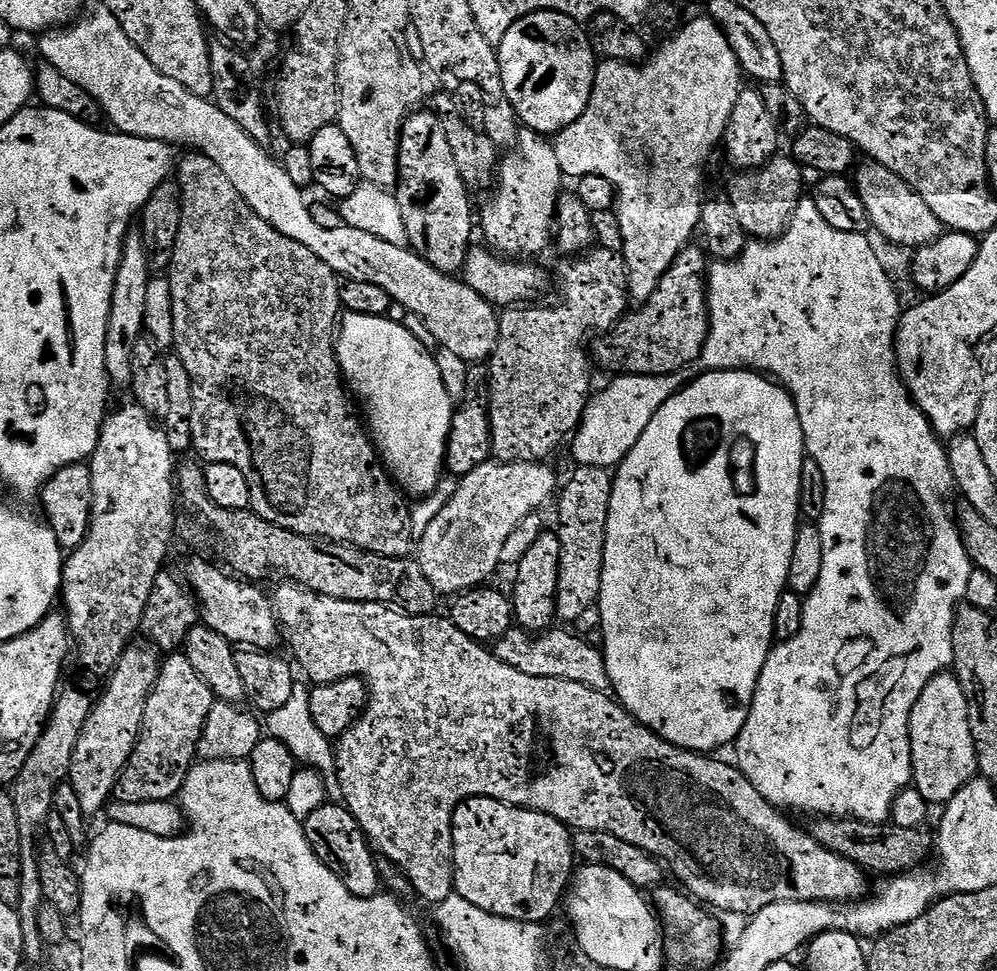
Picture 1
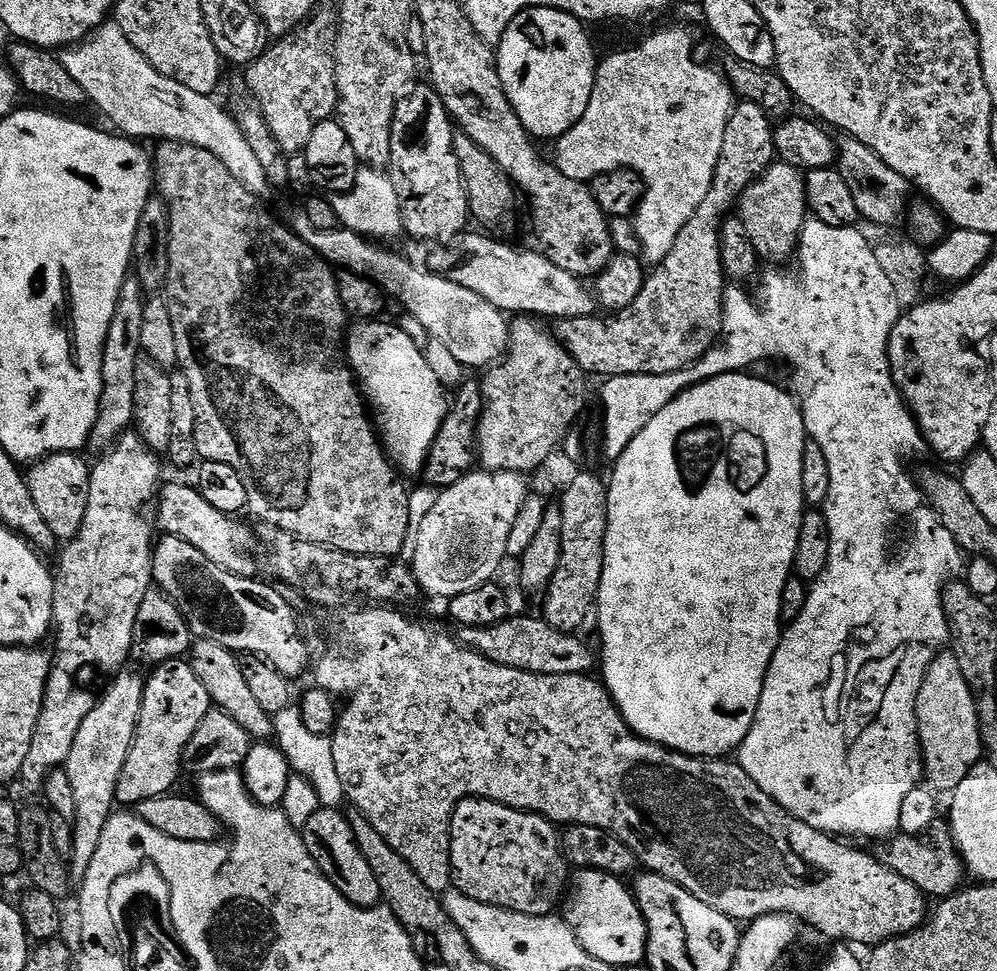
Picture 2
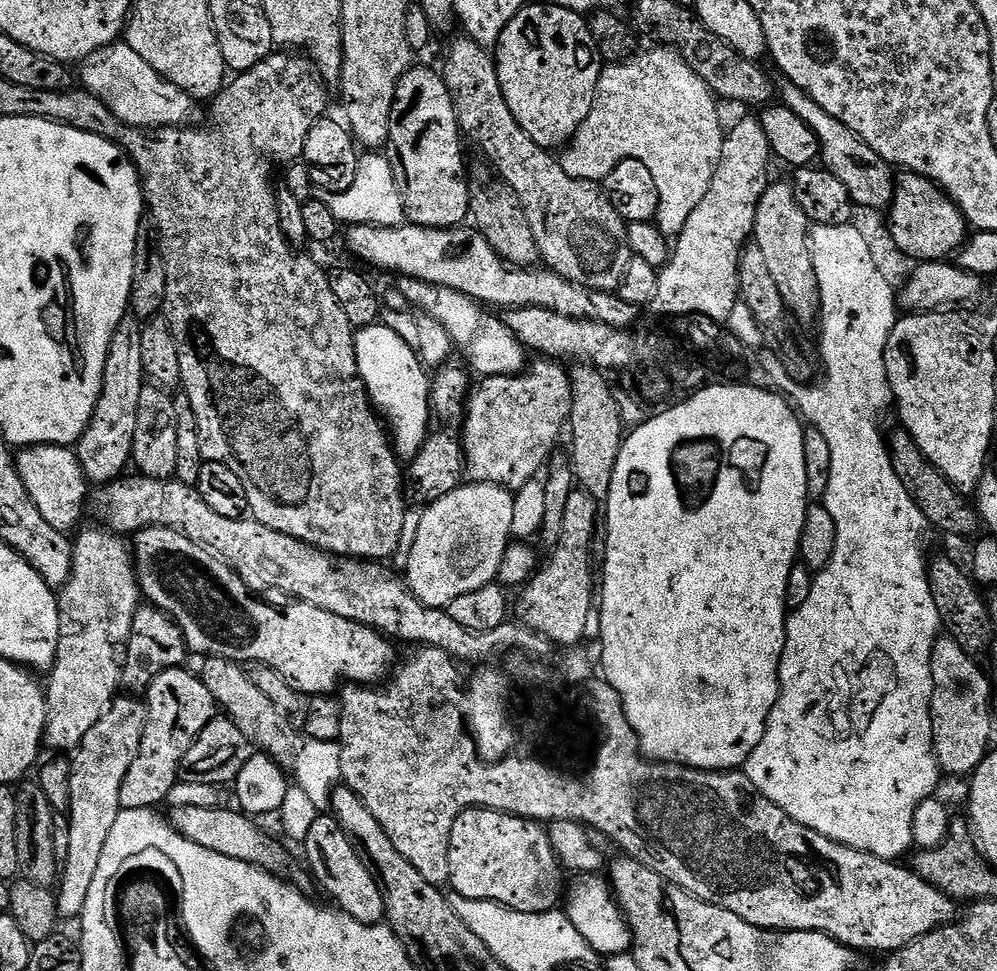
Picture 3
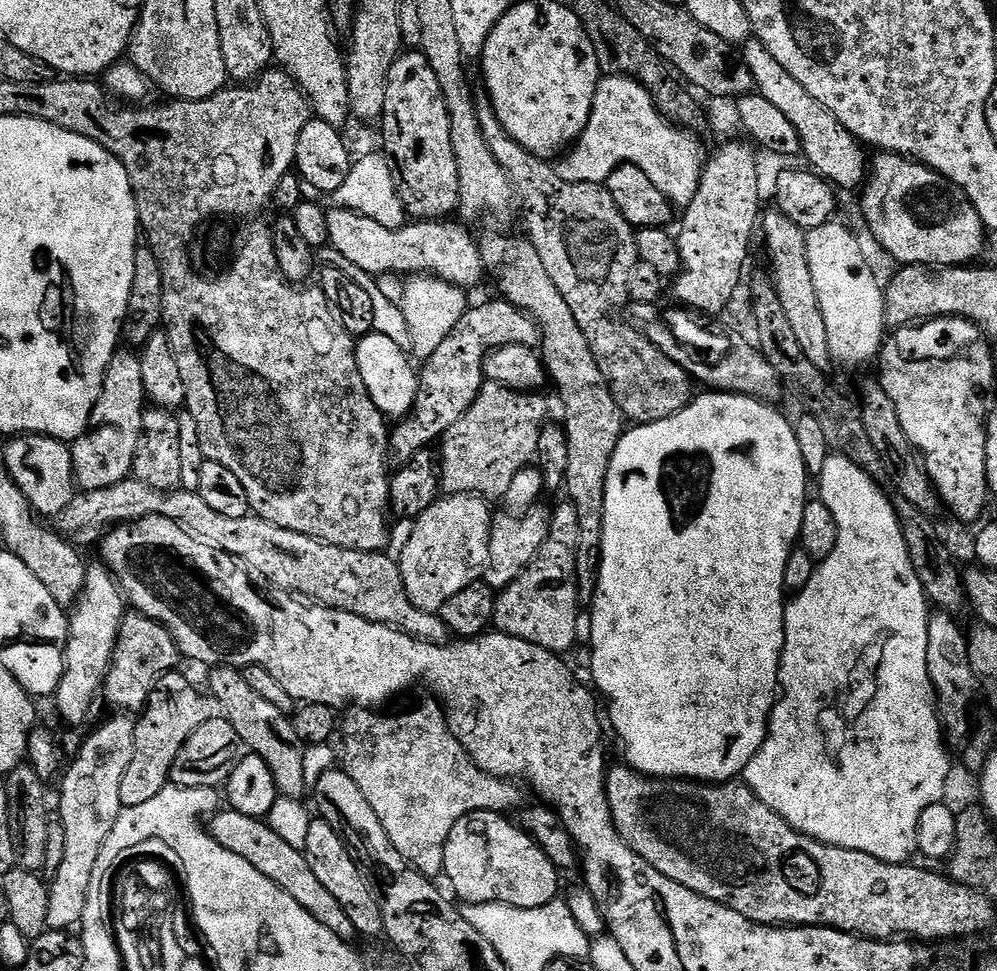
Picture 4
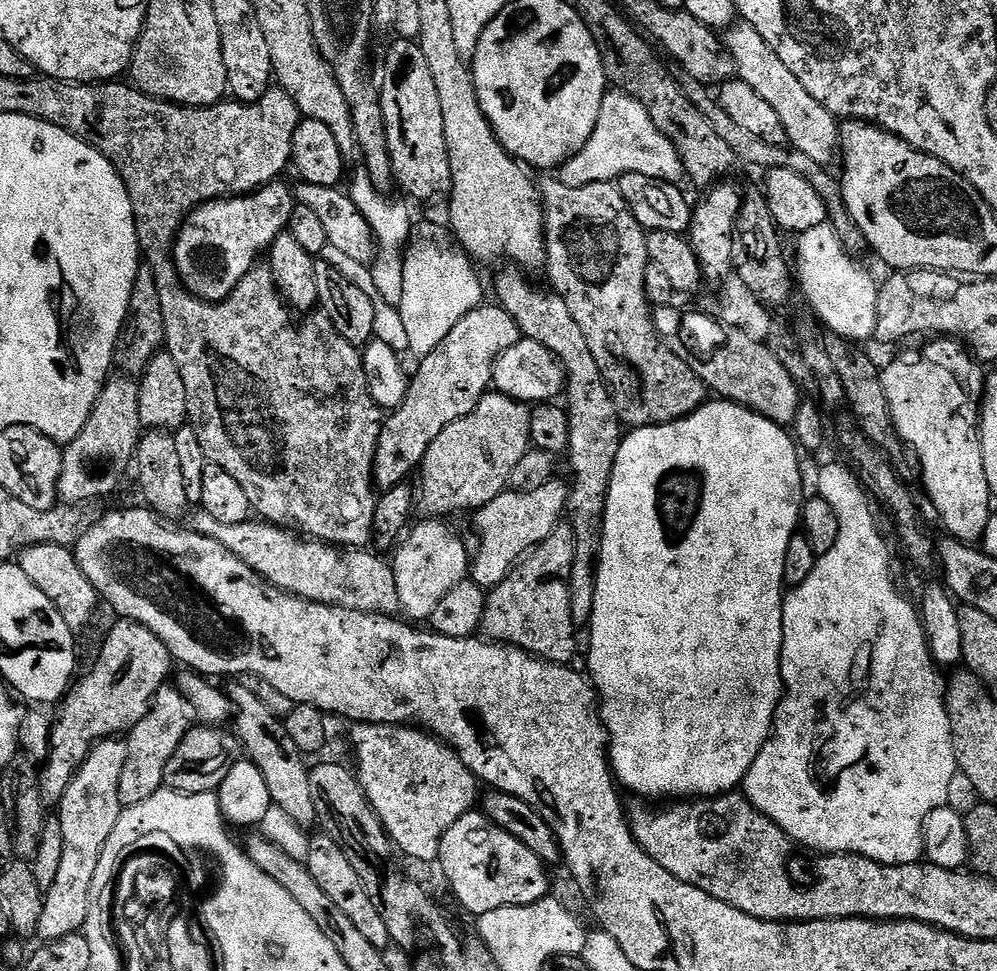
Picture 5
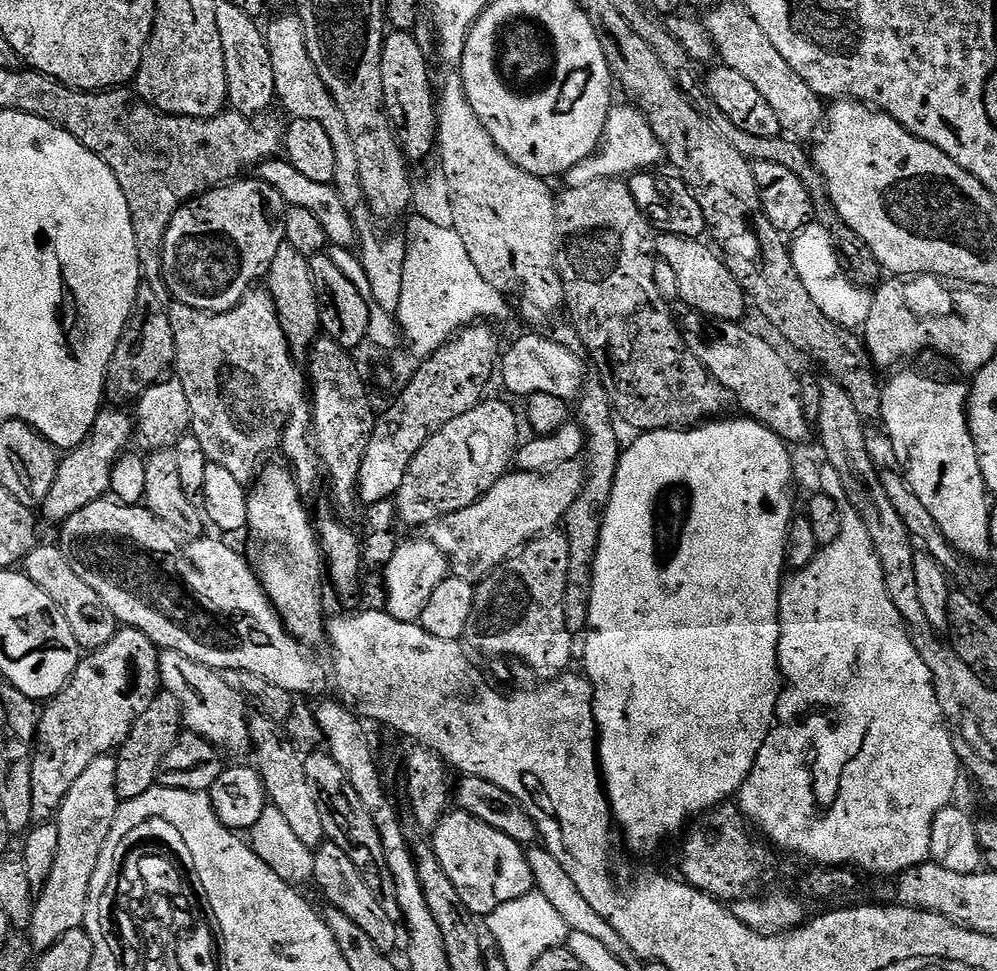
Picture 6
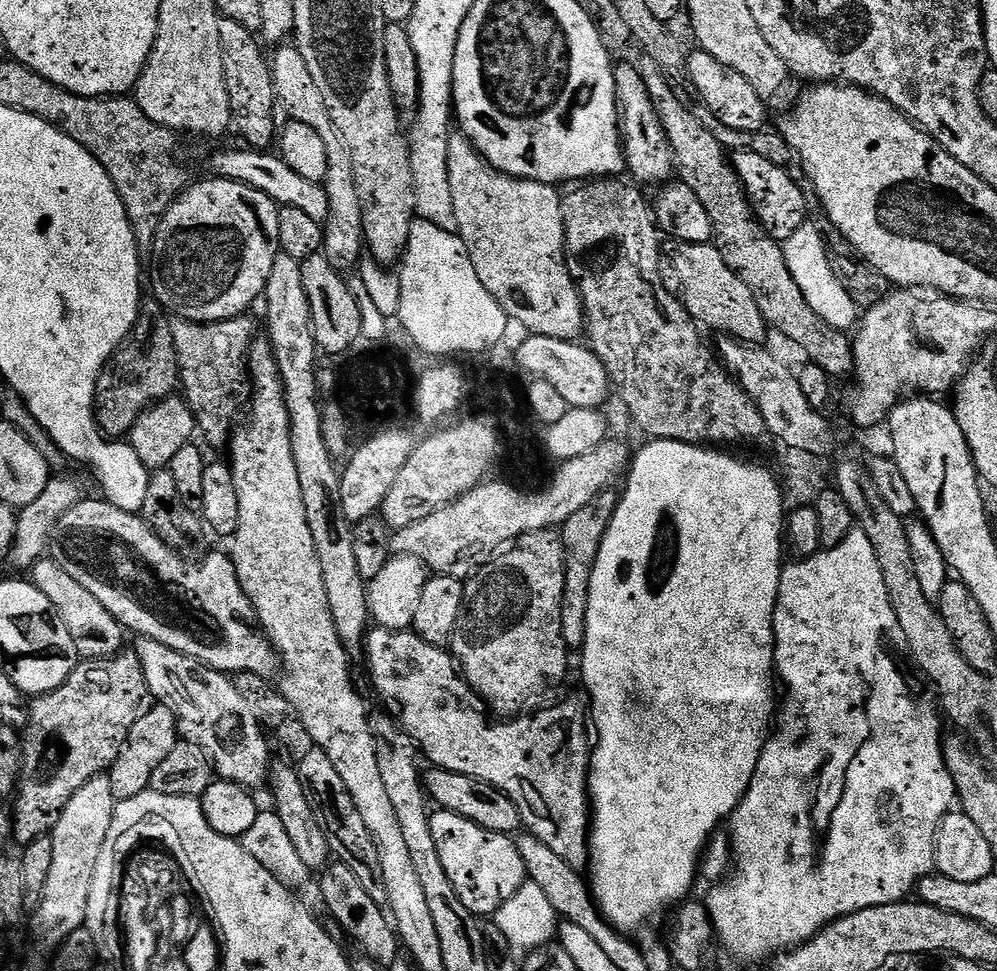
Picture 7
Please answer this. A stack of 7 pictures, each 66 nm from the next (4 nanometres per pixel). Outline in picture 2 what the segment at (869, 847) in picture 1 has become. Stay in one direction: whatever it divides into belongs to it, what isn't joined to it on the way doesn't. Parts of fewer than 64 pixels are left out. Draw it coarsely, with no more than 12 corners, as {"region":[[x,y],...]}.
{"region":[[951,831],[897,834],[878,856],[928,898],[961,891]]}

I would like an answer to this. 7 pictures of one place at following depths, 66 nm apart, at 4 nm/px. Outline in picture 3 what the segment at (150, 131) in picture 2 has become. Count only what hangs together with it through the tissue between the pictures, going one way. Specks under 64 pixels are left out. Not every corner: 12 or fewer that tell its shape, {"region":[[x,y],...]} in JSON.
{"region":[[127,42],[83,68],[83,87],[132,128],[195,121],[197,101]]}

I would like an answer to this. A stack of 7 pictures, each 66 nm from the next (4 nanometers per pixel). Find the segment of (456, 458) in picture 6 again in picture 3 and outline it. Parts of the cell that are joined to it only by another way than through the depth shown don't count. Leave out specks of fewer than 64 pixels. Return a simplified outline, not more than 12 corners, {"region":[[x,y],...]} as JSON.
{"region":[[540,360],[485,376],[462,427],[469,481],[537,479],[572,414],[572,377]]}

